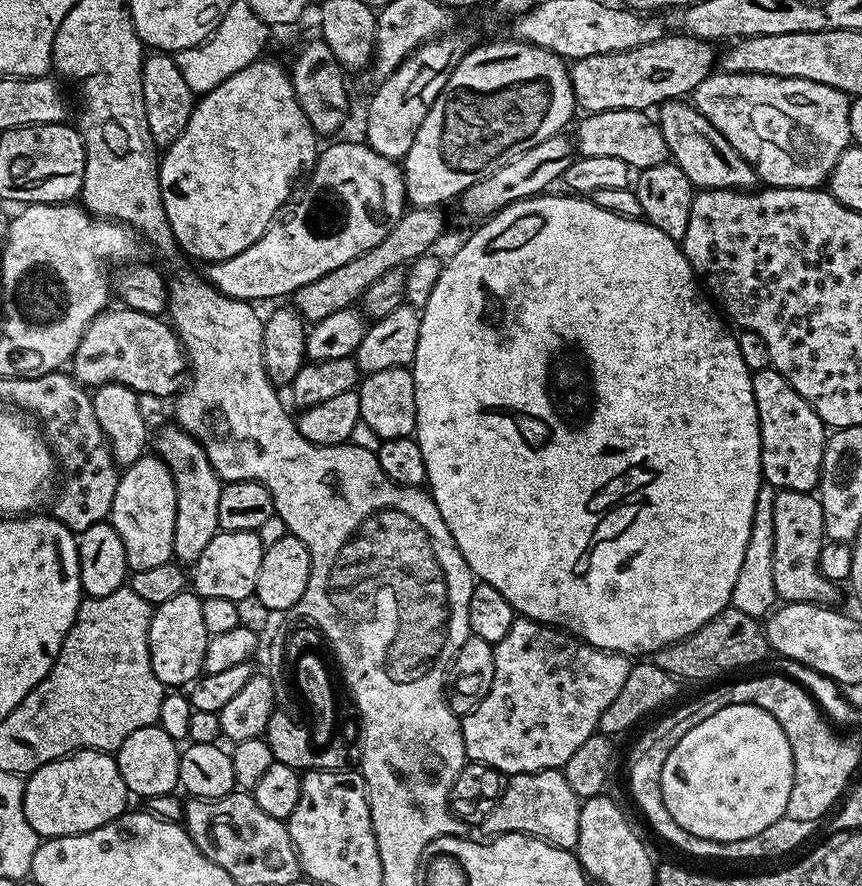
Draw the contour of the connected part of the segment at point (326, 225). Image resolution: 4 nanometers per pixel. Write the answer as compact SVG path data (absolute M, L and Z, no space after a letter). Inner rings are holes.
M359 143L332 144L325 152L323 149L307 177L308 189L300 197L297 195L291 202L285 203L254 246L244 248L242 254L209 263L206 271L208 283L213 284L223 296L235 300L257 302L272 300L275 296L291 297L302 286L322 278L322 274L330 274L330 270L338 270L338 266L346 266L346 262L378 246L378 242L390 234L406 211L404 173L397 161L374 151L367 143Z

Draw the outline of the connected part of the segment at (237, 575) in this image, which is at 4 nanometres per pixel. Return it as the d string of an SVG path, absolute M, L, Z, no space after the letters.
M217 532L195 564L191 565L191 587L201 598L230 598L237 601L253 595L265 547L259 532Z

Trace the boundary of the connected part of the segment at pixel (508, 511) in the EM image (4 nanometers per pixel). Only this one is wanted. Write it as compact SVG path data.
M552 194L531 196L506 206L501 212L495 212L479 225L481 228L449 260L446 260L442 274L434 285L434 291L420 312L418 350L410 365L416 403L414 438L422 450L422 462L426 462L427 491L438 506L438 514L442 514L442 522L450 526L450 534L454 534L454 542L462 558L466 558L477 581L494 586L494 590L498 590L498 594L502 594L502 598L506 598L512 609L525 620L537 620L539 624L571 632L573 636L604 652L621 652L629 658L644 658L647 657L644 656L647 652L648 655L654 654L659 648L665 648L694 634L699 628L706 626L710 618L714 618L731 605L734 582L738 582L738 570L742 570L742 557L746 555L746 542L750 542L754 506L758 502L758 490L762 483L760 419L754 402L752 373L749 372L746 362L742 362L742 350L738 350L733 329L725 323L713 301L706 295L705 289L698 283L696 271L690 266L684 249L677 240L670 238L670 234L662 234L658 226L643 218L619 216L610 210L602 210L602 206L593 204L591 199L581 198L576 194L548 195Z

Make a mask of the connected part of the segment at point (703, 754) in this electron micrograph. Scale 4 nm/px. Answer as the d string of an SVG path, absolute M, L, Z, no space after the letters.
M731 704L705 717L697 719L696 725L686 730L670 750L662 766L662 802L666 802L670 818L698 838L724 843L751 838L786 815L790 786L794 784L794 758L786 730L778 726L774 714L766 714L766 710L753 704Z

